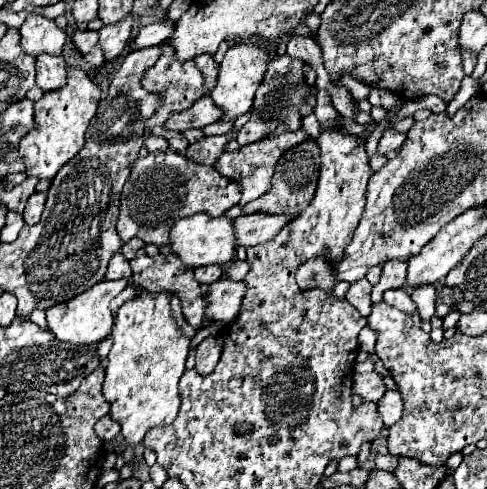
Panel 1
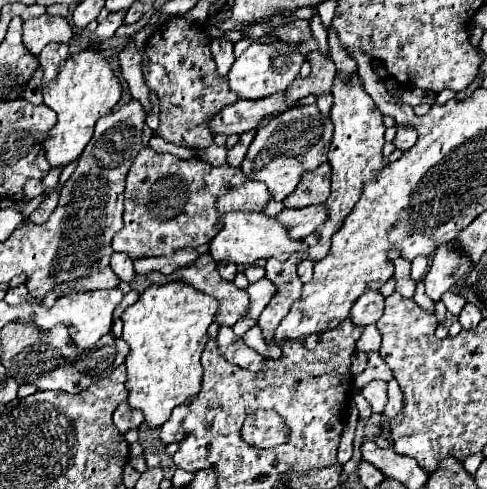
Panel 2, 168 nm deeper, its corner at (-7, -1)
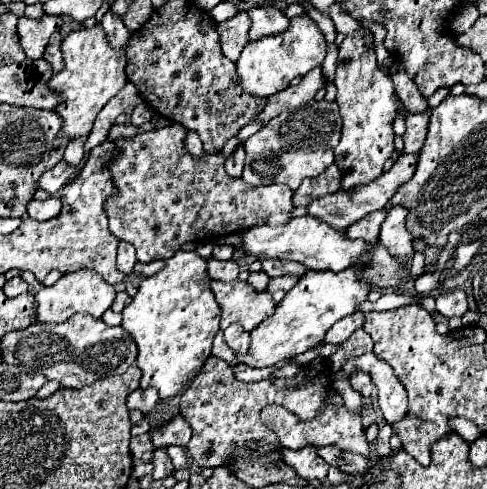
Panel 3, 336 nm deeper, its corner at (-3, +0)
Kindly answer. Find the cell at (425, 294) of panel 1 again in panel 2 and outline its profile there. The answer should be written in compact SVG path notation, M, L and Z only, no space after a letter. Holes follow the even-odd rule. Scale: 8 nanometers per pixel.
M447 244L439 246L439 250L435 250L429 272L425 274L423 280L425 294L437 304L447 290L451 290L457 282L465 278L467 272L469 272L469 260L463 254L455 252Z

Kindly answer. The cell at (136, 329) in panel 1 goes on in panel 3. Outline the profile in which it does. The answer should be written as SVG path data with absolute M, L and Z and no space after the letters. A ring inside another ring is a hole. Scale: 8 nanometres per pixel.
M177 251L171 259L165 261L165 267L159 273L141 281L137 295L123 311L123 327L131 333L139 347L137 367L143 371L141 389L155 387L161 399L171 399L201 371L203 363L211 355L213 337L219 331L221 319L221 309L209 283L211 279L207 275L207 261L195 251Z

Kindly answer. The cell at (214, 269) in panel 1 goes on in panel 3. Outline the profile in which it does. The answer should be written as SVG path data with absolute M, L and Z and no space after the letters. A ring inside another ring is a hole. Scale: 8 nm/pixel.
M211 259L209 261L209 277L217 279L217 281L235 281L239 275L239 265L235 259L231 261L217 261Z

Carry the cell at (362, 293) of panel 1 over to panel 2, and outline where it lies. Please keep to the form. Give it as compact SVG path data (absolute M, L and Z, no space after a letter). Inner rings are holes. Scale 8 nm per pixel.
M367 290L361 294L359 300L355 300L351 308L351 320L357 326L375 324L383 316L383 304L385 304L385 298L379 290Z

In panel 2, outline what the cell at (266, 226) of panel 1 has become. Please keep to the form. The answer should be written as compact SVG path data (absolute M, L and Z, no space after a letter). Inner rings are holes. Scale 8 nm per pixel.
M319 204L319 206L299 208L299 210L281 210L273 218L279 218L279 222L287 226L287 232L291 234L291 238L303 238L325 222L327 210L323 204Z

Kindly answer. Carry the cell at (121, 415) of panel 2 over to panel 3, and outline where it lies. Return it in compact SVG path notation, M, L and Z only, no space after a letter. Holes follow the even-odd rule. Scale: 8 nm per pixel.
M137 389L127 397L127 407L139 409L141 413L149 413L157 401L159 401L159 393L155 393L155 389Z

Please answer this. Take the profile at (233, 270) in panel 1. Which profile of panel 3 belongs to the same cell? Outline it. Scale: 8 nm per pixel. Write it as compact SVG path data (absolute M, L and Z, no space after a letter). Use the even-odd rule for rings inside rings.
M259 271L259 273L249 273L249 283L251 283L251 287L253 287L255 291L265 291L267 285L269 285L269 281L271 281L271 277L269 277L267 273L263 273L263 271Z

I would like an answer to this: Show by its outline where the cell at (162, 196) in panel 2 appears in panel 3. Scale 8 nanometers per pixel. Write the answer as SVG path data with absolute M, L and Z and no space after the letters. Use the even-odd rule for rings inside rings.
M171 123L165 127L157 127L149 133L137 133L133 139L119 137L117 149L119 155L111 161L111 177L115 183L115 193L107 197L105 209L109 217L111 233L135 245L137 259L141 263L149 263L155 259L169 259L181 245L189 241L199 243L215 243L221 237L231 233L241 233L251 229L251 225L263 225L263 221L271 225L281 225L283 221L291 219L293 205L293 191L287 185L265 185L255 187L247 185L243 179L229 177L227 173L219 173L207 183L205 179L205 157L191 157L183 149L183 137L187 137L187 129L179 123Z

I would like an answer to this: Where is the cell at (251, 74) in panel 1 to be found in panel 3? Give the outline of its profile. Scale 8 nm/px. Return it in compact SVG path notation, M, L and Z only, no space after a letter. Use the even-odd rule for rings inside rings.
M307 15L293 17L291 25L283 33L267 35L257 41L249 41L245 45L237 61L241 87L247 89L247 93L257 97L275 95L279 93L279 89L285 89L287 85L291 85L295 77L303 77L315 65L321 65L325 59L325 51L327 51L327 43L321 29Z

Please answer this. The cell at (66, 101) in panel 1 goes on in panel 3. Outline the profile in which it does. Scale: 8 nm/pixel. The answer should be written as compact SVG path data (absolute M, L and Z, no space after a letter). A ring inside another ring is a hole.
M99 25L91 29L81 27L79 31L69 33L61 45L61 51L65 59L65 69L53 75L53 79L49 81L49 89L59 91L61 97L65 99L65 103L57 107L57 113L63 117L63 135L69 139L87 137L95 123L97 113L127 83L125 77L127 53L125 49L109 47L107 33L103 33Z

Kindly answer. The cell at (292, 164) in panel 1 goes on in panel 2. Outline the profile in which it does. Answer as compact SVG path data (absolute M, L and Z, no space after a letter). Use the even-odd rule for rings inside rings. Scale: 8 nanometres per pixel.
M319 164L315 172L303 174L299 180L299 186L289 194L283 204L285 208L305 208L313 204L323 204L329 196L329 184L331 184L331 168L329 164Z

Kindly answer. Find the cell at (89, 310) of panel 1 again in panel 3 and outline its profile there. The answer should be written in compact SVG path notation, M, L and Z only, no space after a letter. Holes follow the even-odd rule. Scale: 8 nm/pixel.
M79 269L75 273L63 275L53 287L43 287L35 299L39 323L63 323L75 313L89 313L99 319L115 301L115 287L103 281L103 277L99 277L99 273L93 269Z

